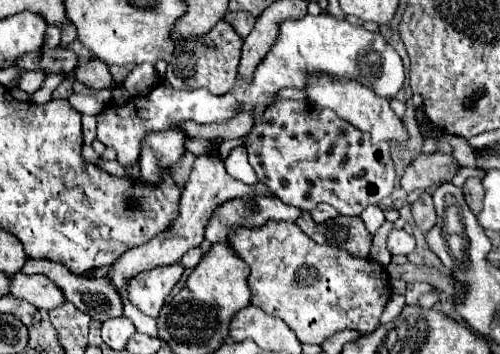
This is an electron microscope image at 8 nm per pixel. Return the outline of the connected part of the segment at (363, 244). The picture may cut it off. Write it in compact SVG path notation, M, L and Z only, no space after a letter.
M308 212L298 218L298 226L318 244L330 244L348 250L356 258L368 258L372 234L364 228L360 216L336 216L316 224Z

